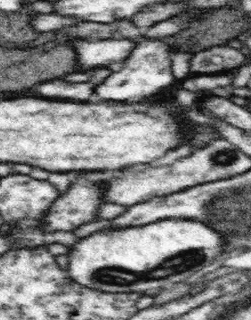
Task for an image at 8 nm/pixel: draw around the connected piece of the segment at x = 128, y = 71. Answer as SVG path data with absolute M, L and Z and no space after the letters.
M117 20L112 23L118 36L130 40L136 40L138 47L125 59L124 63L114 70L112 75L100 85L96 87L96 95L102 99L112 99L112 101L126 101L126 103L140 103L146 97L160 93L162 89L170 87L176 79L172 73L171 57L174 50L170 49L164 41L145 39L141 37L141 31L135 27L130 20Z

